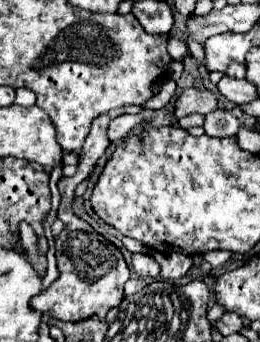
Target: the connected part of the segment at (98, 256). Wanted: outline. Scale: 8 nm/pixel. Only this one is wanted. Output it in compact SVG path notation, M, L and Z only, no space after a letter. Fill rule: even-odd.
M115 108L115 110L95 118L83 148L79 152L79 164L77 164L75 176L59 182L61 206L57 212L57 218L65 224L63 232L55 240L59 278L51 284L51 288L47 288L43 294L39 294L31 300L31 308L41 314L47 314L49 318L57 318L57 320L65 320L65 322L81 322L91 316L97 316L99 320L105 320L105 314L111 308L119 306L123 300L123 284L129 280L129 268L123 260L123 254L103 236L93 232L93 228L87 222L79 220L71 208L73 190L77 188L77 184L81 184L89 176L91 168L95 166L95 162L101 158L101 154L105 152L110 143L106 135L109 122L121 114L125 114L125 110Z

